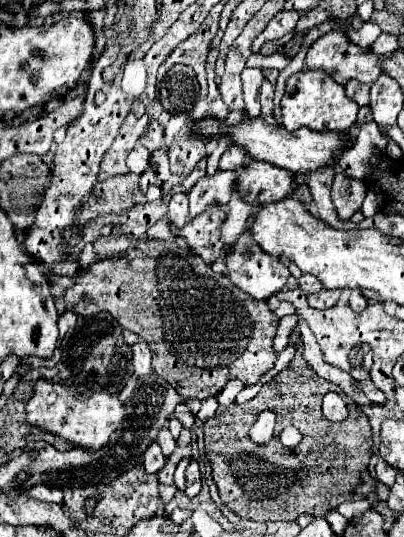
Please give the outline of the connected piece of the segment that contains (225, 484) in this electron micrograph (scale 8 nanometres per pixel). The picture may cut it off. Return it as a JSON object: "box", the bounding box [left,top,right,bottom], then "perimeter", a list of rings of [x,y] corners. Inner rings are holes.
{"box":[204,345,377,521],"perimeter":[[[299,345],[289,369],[263,385],[255,399],[219,407],[215,417],[204,422],[205,453],[213,467],[213,479],[223,503],[239,517],[253,521],[295,521],[303,513],[323,517],[343,501],[367,499],[375,489],[377,481],[367,469],[371,459],[369,419],[347,395],[347,419],[341,423],[325,419],[321,399],[327,391],[345,395],[339,385],[321,379],[305,363],[303,347]],[[261,411],[273,411],[277,415],[274,435],[265,445],[257,445],[249,439],[249,429]],[[287,425],[303,433],[303,441],[295,449],[285,449],[279,439]]]}

